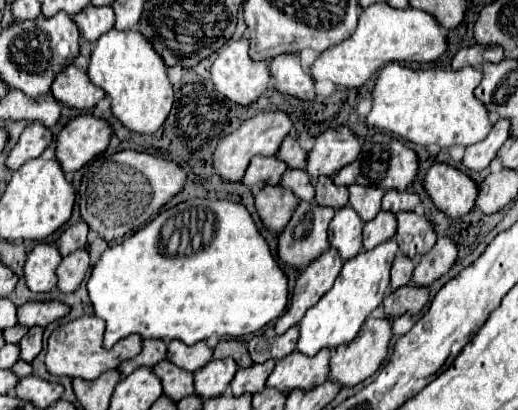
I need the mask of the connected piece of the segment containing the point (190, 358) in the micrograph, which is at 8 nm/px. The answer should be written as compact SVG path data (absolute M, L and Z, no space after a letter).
M170 340L166 360L174 362L176 366L180 366L184 370L196 372L198 368L202 368L206 362L212 360L212 348L208 348L206 342L188 346L182 340Z

